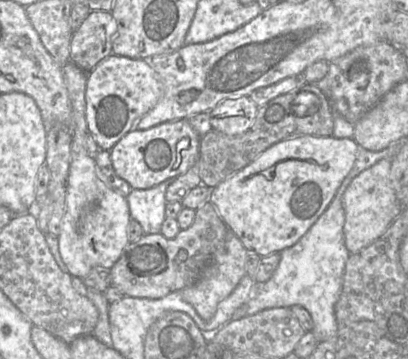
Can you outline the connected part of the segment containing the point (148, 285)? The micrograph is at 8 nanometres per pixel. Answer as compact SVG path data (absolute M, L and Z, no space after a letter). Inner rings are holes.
M207 201L195 210L192 225L180 230L173 239L162 234L144 234L135 242L129 242L120 258L109 269L112 287L121 290L125 296L159 299L174 291L180 291L195 284L215 253L225 242L228 227L215 206Z

